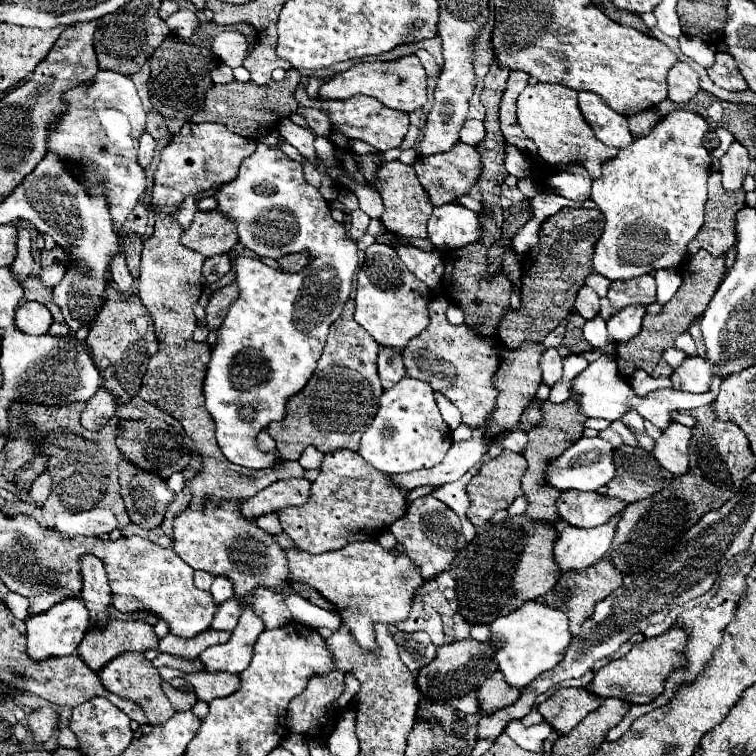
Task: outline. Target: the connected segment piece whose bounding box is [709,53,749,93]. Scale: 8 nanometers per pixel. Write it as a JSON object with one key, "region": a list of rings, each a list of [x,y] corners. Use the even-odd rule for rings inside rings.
{"region":[[[717,53],[715,65],[709,69],[709,77],[715,85],[733,93],[749,89],[745,79],[739,75],[739,69],[735,67],[735,61],[731,59],[729,53]]]}

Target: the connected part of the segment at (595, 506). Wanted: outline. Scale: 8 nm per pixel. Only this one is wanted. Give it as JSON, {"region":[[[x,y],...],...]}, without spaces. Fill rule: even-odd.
{"region":[[[565,491],[561,499],[557,499],[557,509],[563,521],[573,527],[599,527],[607,523],[611,517],[619,515],[627,507],[625,501],[613,499],[599,493],[585,491]]]}

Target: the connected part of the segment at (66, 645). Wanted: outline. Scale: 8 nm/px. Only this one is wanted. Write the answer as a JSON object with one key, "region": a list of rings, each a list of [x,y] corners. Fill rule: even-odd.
{"region":[[[65,599],[63,603],[51,607],[51,611],[29,617],[25,621],[25,625],[27,625],[27,655],[35,663],[41,663],[49,657],[75,655],[75,649],[79,647],[79,643],[85,637],[87,627],[89,627],[87,609],[83,607],[81,599]]]}

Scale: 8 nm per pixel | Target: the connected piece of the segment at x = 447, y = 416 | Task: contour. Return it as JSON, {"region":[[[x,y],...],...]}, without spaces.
{"region":[[[435,393],[435,401],[437,401],[439,413],[441,413],[443,421],[449,425],[449,429],[457,429],[457,427],[461,425],[461,415],[459,415],[459,411],[457,411],[445,397],[441,397],[439,393]]]}

